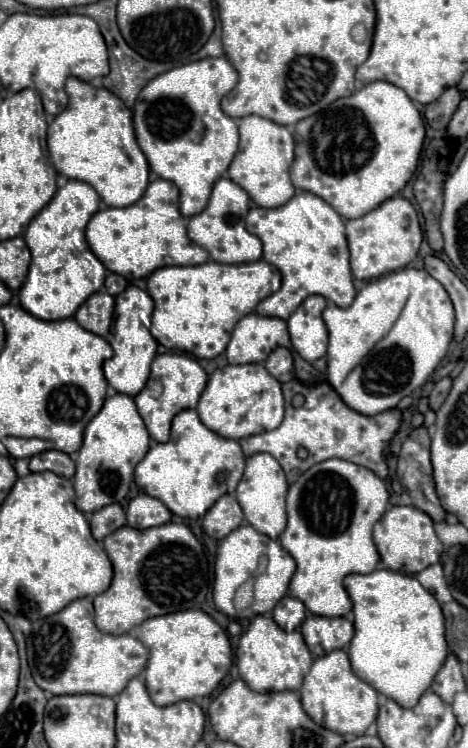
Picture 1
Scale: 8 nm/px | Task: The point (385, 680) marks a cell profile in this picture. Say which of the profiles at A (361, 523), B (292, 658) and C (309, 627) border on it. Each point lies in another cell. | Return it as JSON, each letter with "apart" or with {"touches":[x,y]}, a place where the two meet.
{"A":{"touches":[345,589]},"B":"apart","C":{"touches":[353,633]}}

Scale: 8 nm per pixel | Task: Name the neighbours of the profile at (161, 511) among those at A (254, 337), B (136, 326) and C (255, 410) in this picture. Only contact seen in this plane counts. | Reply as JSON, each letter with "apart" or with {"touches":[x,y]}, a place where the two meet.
{"A":"apart","B":"apart","C":"apart"}

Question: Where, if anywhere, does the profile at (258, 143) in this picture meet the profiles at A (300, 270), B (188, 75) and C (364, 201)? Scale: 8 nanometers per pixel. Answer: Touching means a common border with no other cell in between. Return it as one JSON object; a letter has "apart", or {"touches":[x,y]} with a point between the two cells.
{"A":{"touches":[273,207]},"B":{"touches":[232,160]},"C":{"touches":[292,182]}}

